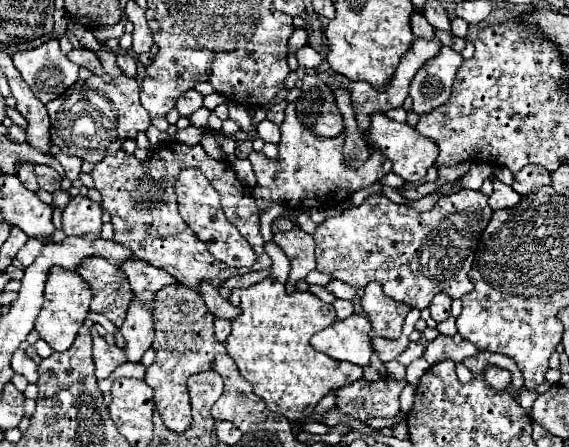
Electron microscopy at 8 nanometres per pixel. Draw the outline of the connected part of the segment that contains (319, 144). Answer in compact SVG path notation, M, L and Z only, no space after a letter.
M290 103L285 110L285 120L281 124L281 142L279 142L279 158L271 160L263 152L251 152L249 162L253 164L253 172L257 178L257 186L253 188L257 206L263 210L269 202L277 200L285 208L293 210L309 210L309 208L331 208L341 204L353 192L371 186L387 172L391 172L391 162L383 158L383 154L375 154L369 148L371 158L359 166L349 168L343 163L343 146L345 136L339 138L317 137L297 120L295 103Z

